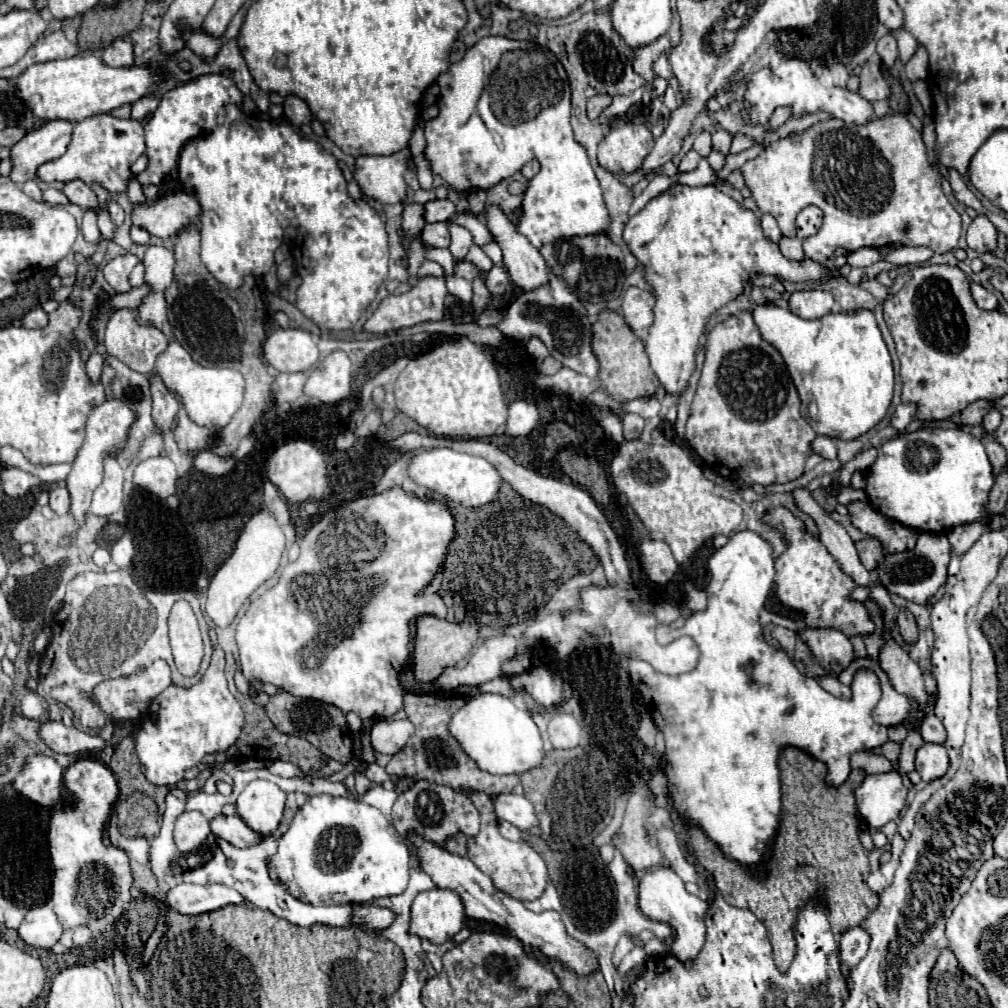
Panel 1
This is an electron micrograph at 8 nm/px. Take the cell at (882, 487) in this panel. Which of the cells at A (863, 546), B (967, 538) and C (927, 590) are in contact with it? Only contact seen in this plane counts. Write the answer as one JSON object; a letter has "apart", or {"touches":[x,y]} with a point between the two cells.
{"A":"apart","B":{"touches":[966,525]},"C":{"touches":[932,533]}}

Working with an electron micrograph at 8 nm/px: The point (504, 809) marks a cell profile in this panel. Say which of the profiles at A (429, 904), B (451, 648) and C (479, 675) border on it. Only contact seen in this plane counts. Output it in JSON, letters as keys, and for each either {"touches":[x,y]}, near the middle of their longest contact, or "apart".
{"A":"apart","B":"apart","C":"apart"}

